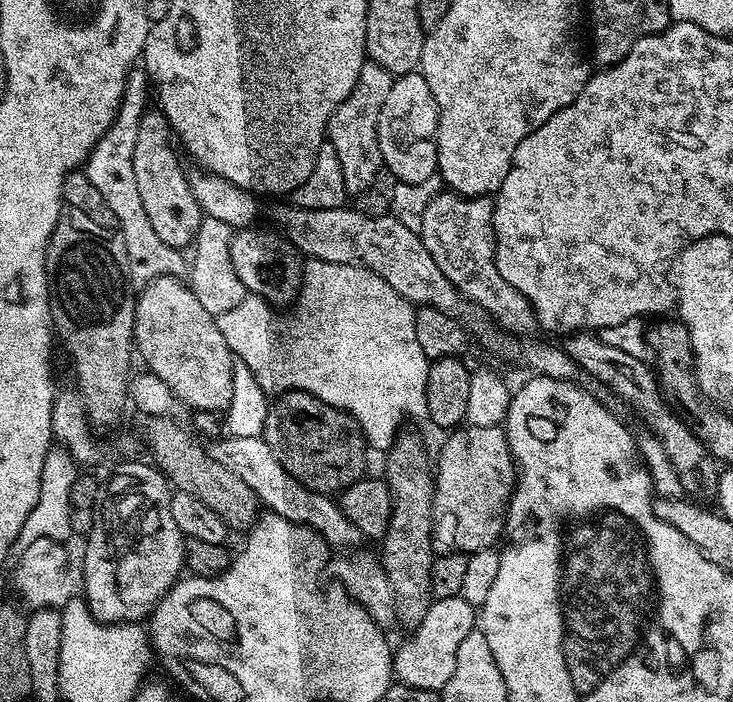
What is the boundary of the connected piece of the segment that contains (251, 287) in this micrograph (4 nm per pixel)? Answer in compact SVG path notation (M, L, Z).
M249 226L241 228L233 235L230 246L230 258L238 278L242 278L249 293L259 294L273 306L291 305L295 301L300 282L304 278L305 261L293 244L284 237L284 233L275 227L260 228Z

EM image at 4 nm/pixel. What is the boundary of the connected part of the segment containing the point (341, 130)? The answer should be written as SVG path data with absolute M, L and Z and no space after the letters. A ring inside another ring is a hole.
M365 59L358 82L354 82L354 90L350 90L346 102L334 110L328 123L326 140L334 146L334 150L338 150L338 162L342 162L342 182L346 182L349 197L362 194L362 190L366 190L366 186L370 186L370 182L374 182L376 175L384 168L379 149L378 120L393 81L394 77L382 66Z

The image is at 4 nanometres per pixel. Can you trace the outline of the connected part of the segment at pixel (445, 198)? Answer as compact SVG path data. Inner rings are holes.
M451 190L437 191L432 197L430 206L426 206L426 214L422 214L422 226L418 233L420 240L430 250L430 258L438 262L442 274L450 278L453 286L460 291L465 301L473 300L482 311L488 312L492 320L497 320L499 327L505 333L513 337L524 338L537 331L536 311L532 304L502 274L498 272L496 265L496 232L492 229L492 205L493 201L486 196L460 196Z

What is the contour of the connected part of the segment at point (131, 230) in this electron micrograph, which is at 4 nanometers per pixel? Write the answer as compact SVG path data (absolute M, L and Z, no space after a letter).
M143 67L130 68L126 86L123 88L123 97L116 109L115 120L92 148L84 163L85 176L90 179L98 194L105 199L106 206L118 218L119 230L126 248L128 283L136 290L144 288L149 281L160 276L183 275L188 268L185 253L179 248L168 246L155 233L154 226L143 209L142 198L139 197L138 185L135 183L133 151L140 118L150 102L148 92L150 96L150 81Z

